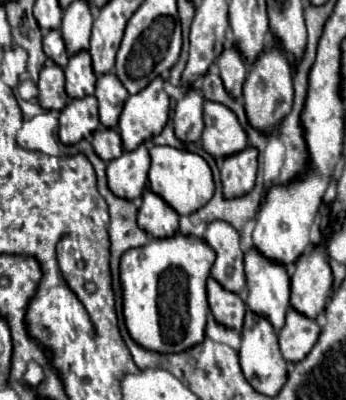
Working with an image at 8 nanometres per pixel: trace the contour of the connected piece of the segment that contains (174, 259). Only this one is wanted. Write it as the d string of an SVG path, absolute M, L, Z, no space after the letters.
M181 233L167 239L149 239L145 247L129 249L119 265L123 289L125 327L147 351L179 353L195 343L203 343L207 325L207 277L215 261L213 249L203 239L191 239Z

